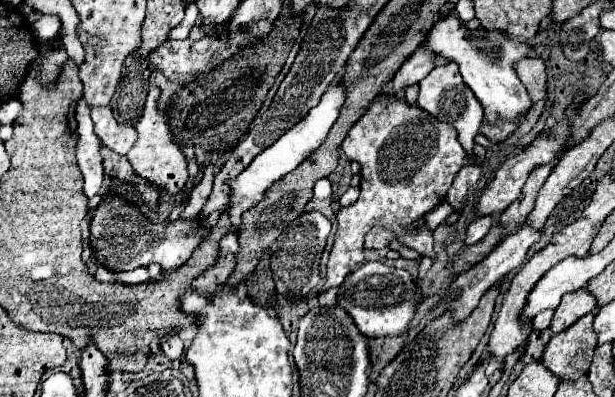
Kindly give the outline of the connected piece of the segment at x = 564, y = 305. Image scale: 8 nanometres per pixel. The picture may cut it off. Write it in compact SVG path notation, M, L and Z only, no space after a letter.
M580 288L572 294L566 294L560 302L560 306L556 308L556 314L552 318L550 330L552 334L560 334L564 332L568 326L572 326L578 318L582 318L588 312L596 310L596 300L586 292L586 288Z

